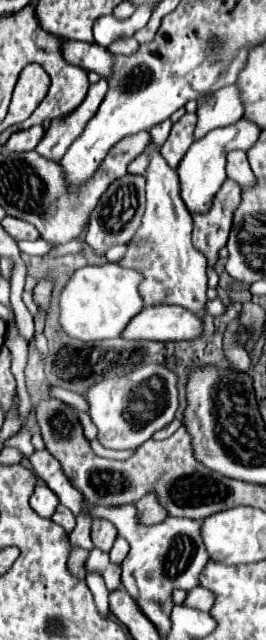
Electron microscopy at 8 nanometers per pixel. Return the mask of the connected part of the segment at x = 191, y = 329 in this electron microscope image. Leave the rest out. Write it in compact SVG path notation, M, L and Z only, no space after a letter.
M175 305L145 307L129 321L123 335L125 339L151 339L151 341L185 341L203 333L203 317L189 313Z

